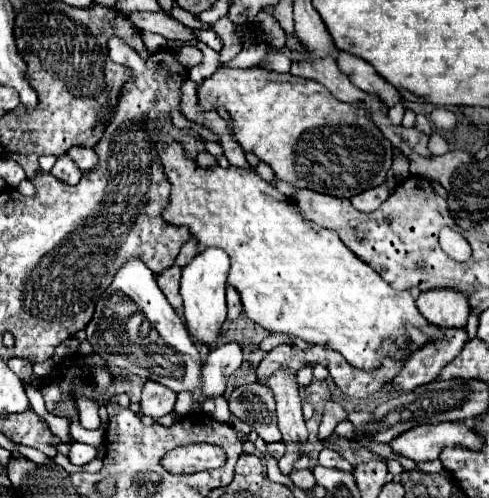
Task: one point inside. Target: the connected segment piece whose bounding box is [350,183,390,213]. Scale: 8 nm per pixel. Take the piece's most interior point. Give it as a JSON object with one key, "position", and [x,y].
{"position":[370,200]}

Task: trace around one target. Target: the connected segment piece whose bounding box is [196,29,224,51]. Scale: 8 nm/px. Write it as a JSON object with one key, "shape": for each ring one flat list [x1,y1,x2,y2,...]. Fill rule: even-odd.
{"shape":[[208,29,208,31,196,31,196,35,198,35,198,39,202,41,202,43,206,43,208,47,212,47,212,49,216,49,216,51,220,51,222,49,222,39,212,31,212,29]]}

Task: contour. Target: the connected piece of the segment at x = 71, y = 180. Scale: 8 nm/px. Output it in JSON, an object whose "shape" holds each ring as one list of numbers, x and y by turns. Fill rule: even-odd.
{"shape":[[68,155,58,157,58,161,56,161,56,165,52,167,50,173,52,173,56,179,68,183,68,185,74,185,74,183,80,181,80,177,82,177,82,171,68,159]]}

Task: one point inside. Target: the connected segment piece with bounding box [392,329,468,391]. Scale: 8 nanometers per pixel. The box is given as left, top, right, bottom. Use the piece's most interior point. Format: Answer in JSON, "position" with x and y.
{"position":[425,364]}

